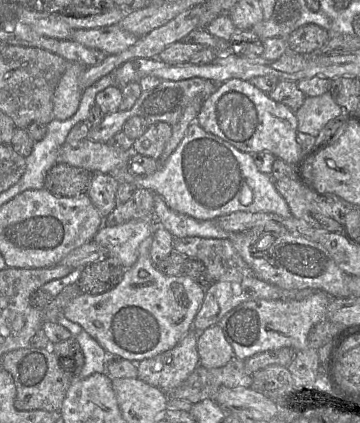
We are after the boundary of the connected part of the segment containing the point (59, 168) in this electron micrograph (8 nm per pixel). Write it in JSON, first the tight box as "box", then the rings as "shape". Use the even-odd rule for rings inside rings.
{"box":[44,162,95,197],"shape":[[[62,162],[46,174],[44,188],[57,197],[76,197],[87,194],[95,173]]]}

